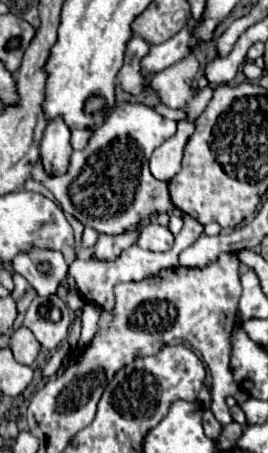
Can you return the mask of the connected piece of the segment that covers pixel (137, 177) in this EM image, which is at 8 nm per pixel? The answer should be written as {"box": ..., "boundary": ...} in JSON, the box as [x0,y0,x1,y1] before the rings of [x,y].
{"box":[31,103,177,235],"boundary":[[[121,103],[105,119],[105,123],[99,129],[95,129],[87,147],[81,151],[73,151],[69,171],[65,173],[65,177],[45,177],[45,171],[41,169],[41,161],[33,167],[31,177],[41,181],[55,195],[61,209],[65,213],[71,213],[85,227],[93,227],[97,233],[103,235],[121,235],[127,231],[135,231],[143,219],[155,213],[171,213],[173,209],[167,183],[153,179],[149,171],[149,157],[153,149],[159,147],[163,141],[167,141],[171,135],[175,135],[175,131],[177,131],[177,123],[161,117],[151,107],[141,103]]]}

